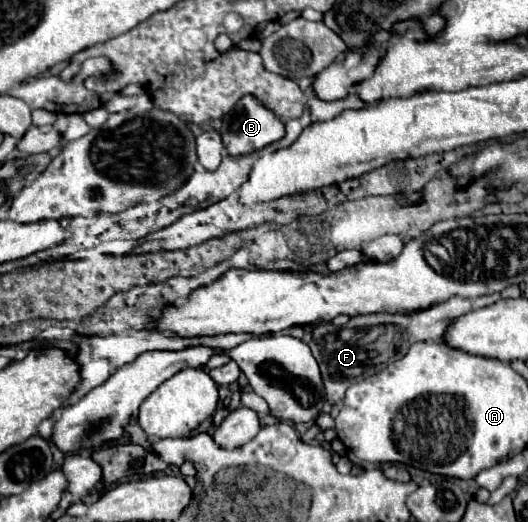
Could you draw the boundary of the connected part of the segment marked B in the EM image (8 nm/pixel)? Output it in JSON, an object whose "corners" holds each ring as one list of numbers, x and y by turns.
{"corners":[[242,97,222,119,222,141,228,155,248,155,284,137,284,123,256,97]]}

